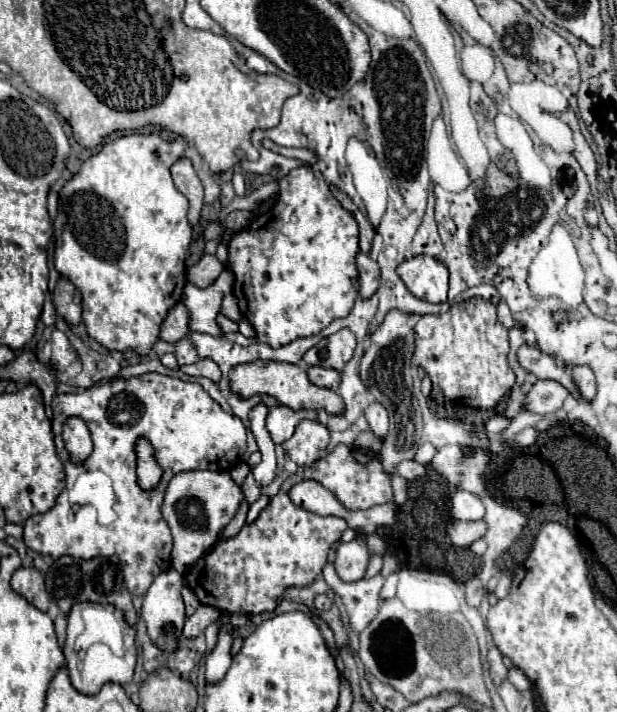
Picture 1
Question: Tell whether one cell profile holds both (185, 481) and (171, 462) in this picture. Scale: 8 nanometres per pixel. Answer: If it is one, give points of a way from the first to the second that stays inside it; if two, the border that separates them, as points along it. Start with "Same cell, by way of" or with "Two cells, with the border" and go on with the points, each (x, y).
Two cells, with the border (171, 560), (173, 536), (162, 514), (162, 504), (164, 503), (164, 496), (170, 480), (180, 472), (193, 472), (194, 470), (201, 469), (229, 471)

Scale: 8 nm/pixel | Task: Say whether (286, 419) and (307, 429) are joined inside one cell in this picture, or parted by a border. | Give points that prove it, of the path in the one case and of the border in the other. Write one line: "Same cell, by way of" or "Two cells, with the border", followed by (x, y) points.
Two cells, with the border (282, 445), (284, 444), (284, 442), (286, 442), (286, 440), (289, 440), (294, 435), (295, 429), (298, 427), (298, 424), (302, 420), (320, 419)

